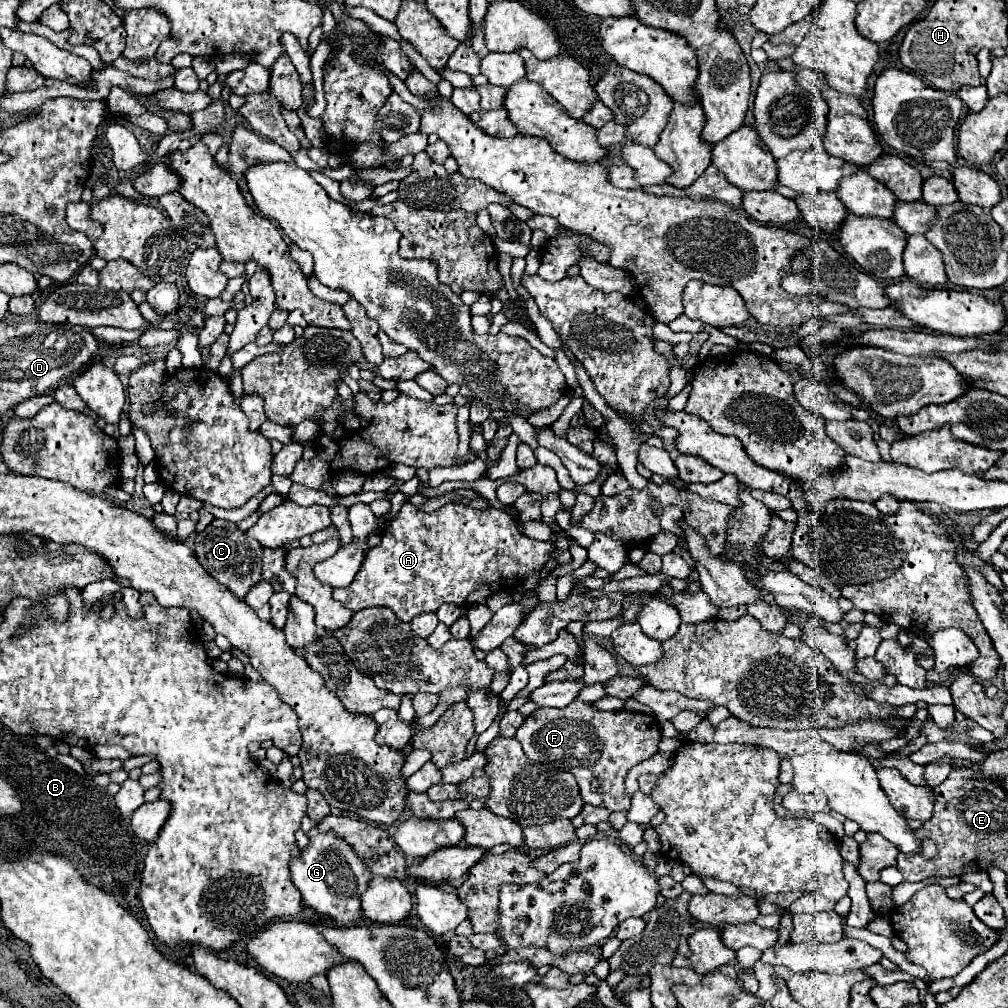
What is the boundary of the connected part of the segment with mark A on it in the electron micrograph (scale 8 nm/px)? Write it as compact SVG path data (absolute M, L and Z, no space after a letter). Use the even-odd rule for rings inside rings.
M404 502L400 514L388 522L380 534L380 544L370 548L366 560L348 588L336 588L332 598L342 602L348 610L364 608L390 608L402 622L412 622L414 616L424 612L436 612L442 604L452 602L458 606L484 604L488 596L498 590L516 590L528 570L542 570L548 562L554 542L532 540L518 532L518 524L504 512L488 508L486 512L474 510L464 504L446 504L440 510L426 514L414 510L410 502Z

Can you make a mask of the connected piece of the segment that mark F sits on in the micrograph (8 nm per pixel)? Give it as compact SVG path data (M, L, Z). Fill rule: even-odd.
M576 700L576 702L572 702L572 706L566 706L566 708L536 710L518 728L514 738L522 744L528 760L538 760L552 768L572 772L578 780L578 786L580 786L580 792L582 792L582 798L586 804L606 806L608 810L628 810L632 798L630 798L630 794L624 792L624 778L632 766L648 760L650 756L654 756L658 752L658 742L662 736L660 736L658 720L650 714L630 712L630 710L604 712L604 710L598 710L590 702Z

